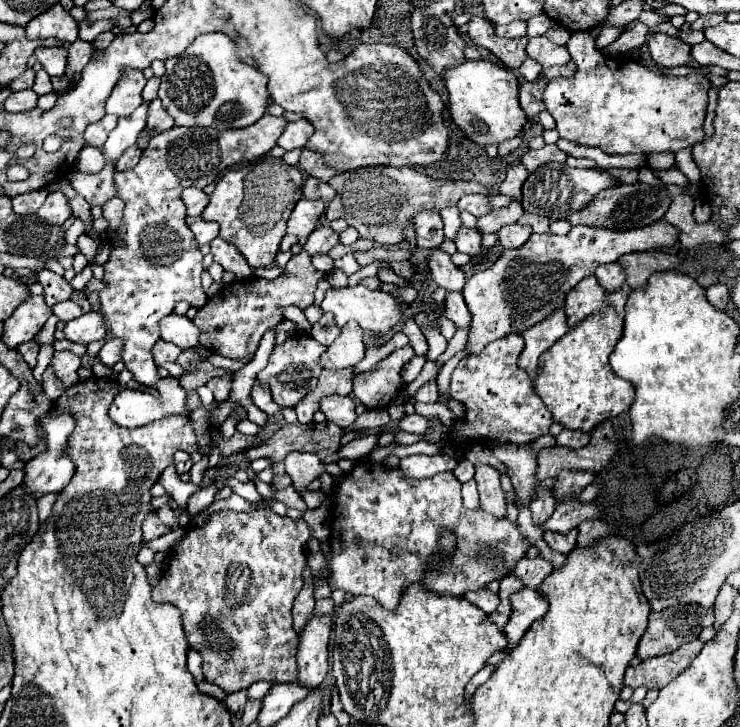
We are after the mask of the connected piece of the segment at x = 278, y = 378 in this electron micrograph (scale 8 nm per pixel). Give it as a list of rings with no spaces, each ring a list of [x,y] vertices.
[[[296,334],[294,338],[286,340],[282,346],[274,348],[268,366],[258,374],[258,380],[270,382],[272,400],[276,404],[280,404],[280,406],[298,404],[298,400],[302,400],[302,396],[306,396],[306,392],[310,392],[310,388],[314,388],[314,384],[318,382],[318,374],[322,372],[318,358],[324,350],[326,350],[326,346],[316,342],[312,336]]]

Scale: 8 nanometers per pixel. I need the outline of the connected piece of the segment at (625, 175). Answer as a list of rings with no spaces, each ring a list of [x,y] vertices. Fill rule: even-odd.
[[[608,169],[620,184],[634,184],[638,181],[638,171],[634,169]]]

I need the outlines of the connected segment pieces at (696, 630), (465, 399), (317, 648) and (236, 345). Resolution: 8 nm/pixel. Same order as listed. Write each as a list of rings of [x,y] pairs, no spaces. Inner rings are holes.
[[[678,604],[672,608],[664,608],[660,612],[650,612],[646,634],[642,636],[640,646],[638,646],[638,656],[644,660],[644,658],[662,656],[666,652],[672,652],[680,648],[682,644],[698,638],[700,632],[708,626],[714,626],[714,608],[706,608],[700,604]]]
[[[520,334],[504,336],[490,342],[482,354],[472,354],[460,360],[450,380],[450,396],[466,408],[464,420],[458,420],[450,444],[464,446],[464,442],[512,442],[526,444],[548,434],[552,416],[548,408],[534,394],[532,380],[526,370],[518,368],[518,358],[524,350]]]
[[[312,616],[298,640],[298,684],[316,688],[328,674],[328,640],[332,630],[330,616]]]
[[[300,252],[290,258],[290,262],[286,264],[286,272],[276,280],[264,280],[254,276],[246,280],[234,280],[234,288],[230,292],[220,292],[196,312],[194,324],[202,330],[200,344],[214,354],[248,364],[254,358],[254,352],[264,332],[274,330],[284,320],[286,306],[298,306],[304,310],[314,302],[316,284],[324,276],[326,274],[320,274],[312,266],[310,254]]]

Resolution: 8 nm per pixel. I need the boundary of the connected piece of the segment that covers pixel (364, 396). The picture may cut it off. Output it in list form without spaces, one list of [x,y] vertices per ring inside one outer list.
[[[412,346],[394,350],[388,358],[378,362],[372,370],[354,378],[354,396],[370,410],[388,408],[402,386],[402,368],[414,356]]]

